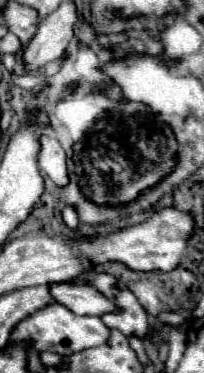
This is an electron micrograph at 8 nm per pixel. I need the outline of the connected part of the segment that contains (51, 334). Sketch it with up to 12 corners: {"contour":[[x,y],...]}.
{"contour":[[50,303],[20,323],[34,351],[62,357],[104,345],[100,317]]}

